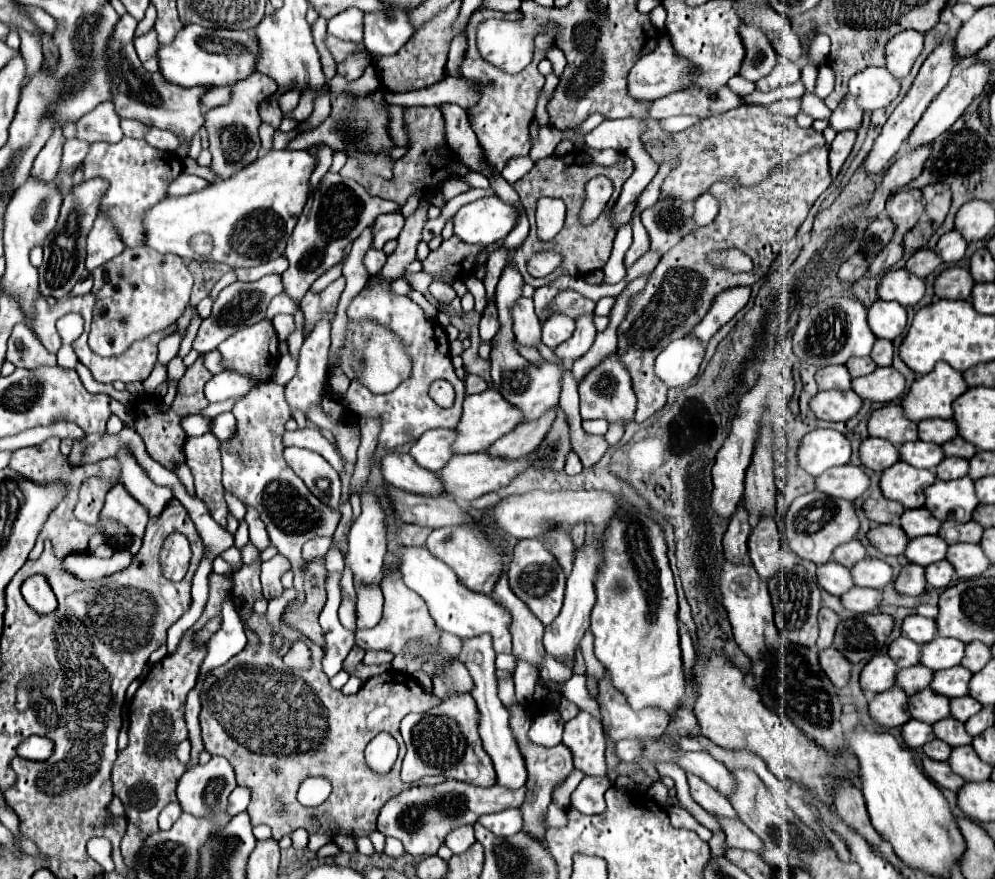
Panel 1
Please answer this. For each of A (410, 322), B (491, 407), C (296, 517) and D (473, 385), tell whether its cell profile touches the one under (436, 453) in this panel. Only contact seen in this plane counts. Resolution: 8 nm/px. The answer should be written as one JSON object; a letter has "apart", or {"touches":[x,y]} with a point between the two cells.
{"A":{"touches":[432,428]},"B":{"touches":[454,440]},"C":"apart","D":"apart"}

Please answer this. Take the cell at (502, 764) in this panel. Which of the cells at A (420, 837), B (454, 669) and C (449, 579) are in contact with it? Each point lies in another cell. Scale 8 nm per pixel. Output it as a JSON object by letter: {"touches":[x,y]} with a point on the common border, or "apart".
{"A":{"touches":[510,786]},"B":{"touches":[469,673]},"C":{"touches":[490,640]}}

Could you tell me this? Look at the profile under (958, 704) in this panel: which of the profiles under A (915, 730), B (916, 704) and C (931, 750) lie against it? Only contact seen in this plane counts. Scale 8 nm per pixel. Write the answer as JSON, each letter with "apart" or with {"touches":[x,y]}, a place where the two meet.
{"A":"apart","B":{"touches":[949,707]},"C":"apart"}

